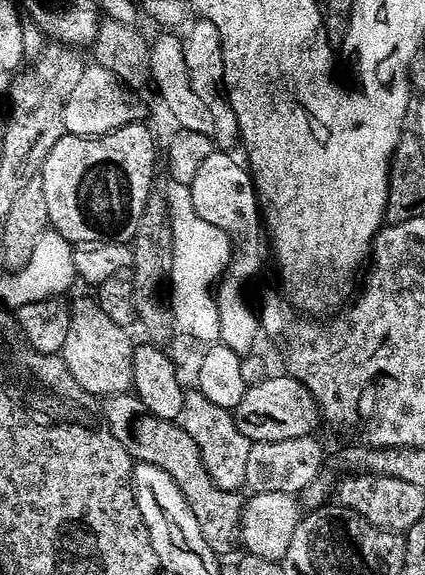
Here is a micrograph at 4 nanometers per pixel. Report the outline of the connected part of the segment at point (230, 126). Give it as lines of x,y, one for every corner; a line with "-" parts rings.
198,17
192,18
192,20
192,23
187,27
187,32
182,32
181,35
189,82
197,98
209,107
211,119
214,122
214,130
211,135
214,146
220,151
231,153
236,150
240,137
237,113
233,113
231,102
227,99
223,86
221,33
217,33
217,25
213,25
213,21

